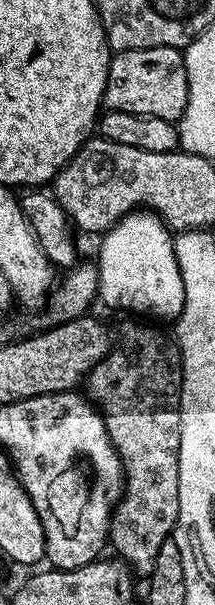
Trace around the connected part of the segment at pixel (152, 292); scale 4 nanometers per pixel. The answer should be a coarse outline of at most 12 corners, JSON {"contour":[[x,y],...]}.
{"contour":[[158,215],[100,239],[100,302],[181,318],[183,277]]}

